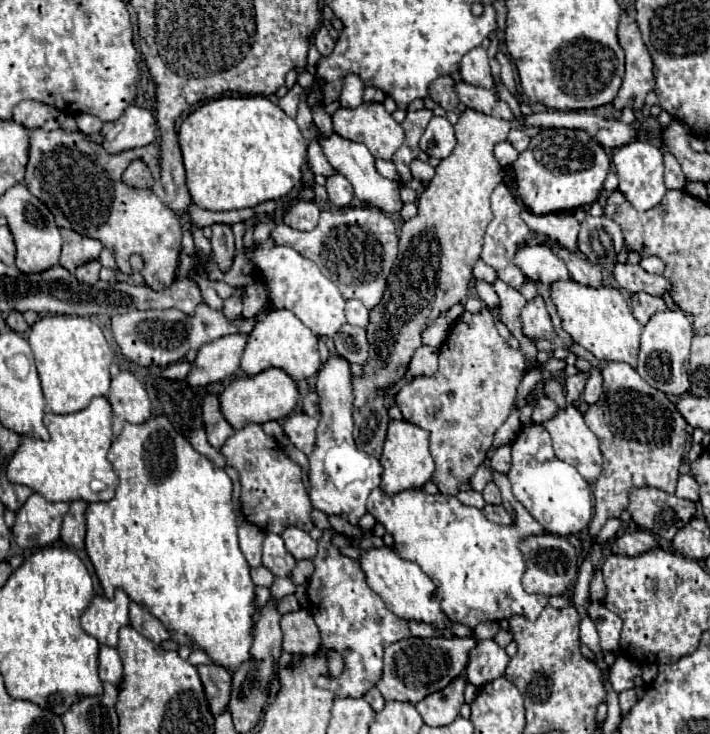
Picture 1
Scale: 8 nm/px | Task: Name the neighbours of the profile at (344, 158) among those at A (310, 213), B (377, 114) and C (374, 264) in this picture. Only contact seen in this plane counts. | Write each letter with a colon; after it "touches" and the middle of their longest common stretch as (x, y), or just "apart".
A: apart
B: touches (356, 142)
C: touches (376, 208)

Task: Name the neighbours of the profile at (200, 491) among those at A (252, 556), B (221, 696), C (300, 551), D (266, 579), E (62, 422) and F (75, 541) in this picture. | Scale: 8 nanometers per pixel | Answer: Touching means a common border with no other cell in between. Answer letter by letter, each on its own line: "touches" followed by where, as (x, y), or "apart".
A: touches (241, 550)
B: touches (223, 666)
C: apart
D: touches (251, 577)
E: touches (114, 472)
F: touches (85, 525)

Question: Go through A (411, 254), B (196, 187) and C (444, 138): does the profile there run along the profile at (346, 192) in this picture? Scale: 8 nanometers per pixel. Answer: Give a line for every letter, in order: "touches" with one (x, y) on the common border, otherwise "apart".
A: apart
B: apart
C: apart

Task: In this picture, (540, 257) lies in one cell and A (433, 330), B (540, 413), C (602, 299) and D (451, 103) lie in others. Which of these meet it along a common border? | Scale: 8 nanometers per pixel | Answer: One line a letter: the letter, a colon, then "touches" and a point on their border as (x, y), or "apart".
A: apart
B: apart
C: touches (560, 280)
D: apart

